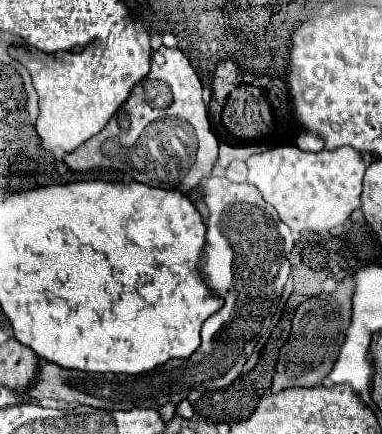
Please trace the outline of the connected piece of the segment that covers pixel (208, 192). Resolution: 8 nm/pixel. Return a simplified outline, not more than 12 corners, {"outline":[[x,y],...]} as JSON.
{"outline":[[210,177],[200,277],[224,307],[146,375],[40,361],[20,395],[134,409],[242,373],[294,247],[250,183]]}

